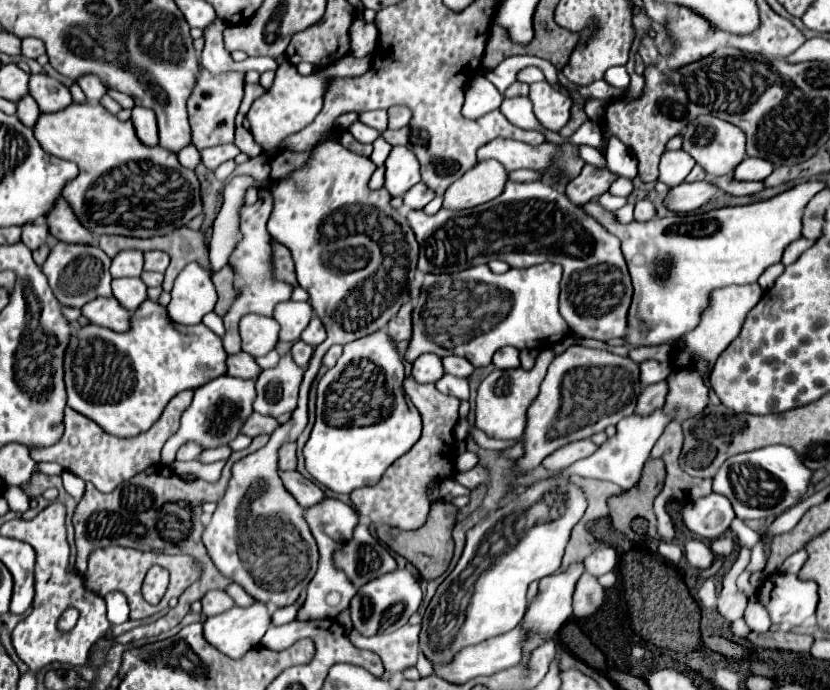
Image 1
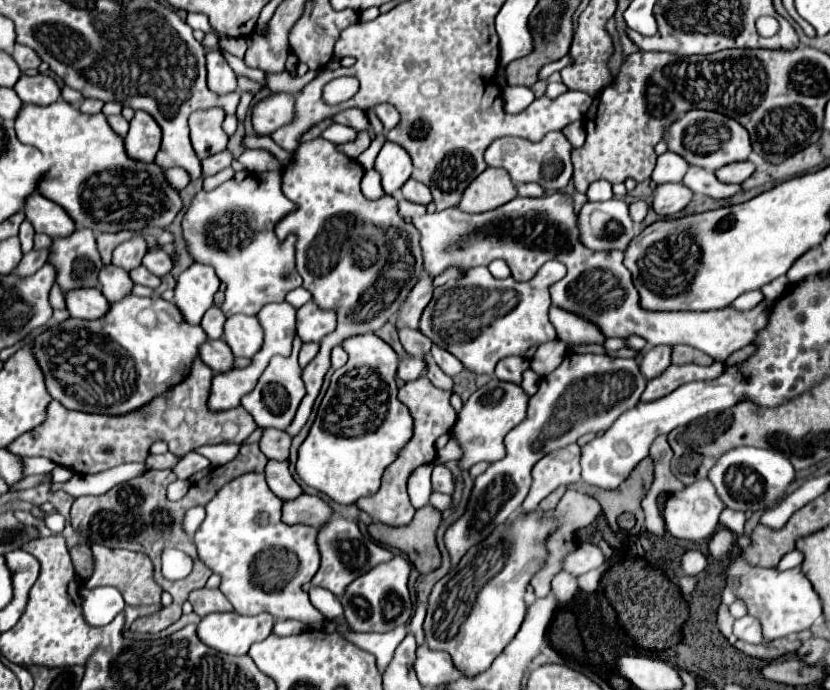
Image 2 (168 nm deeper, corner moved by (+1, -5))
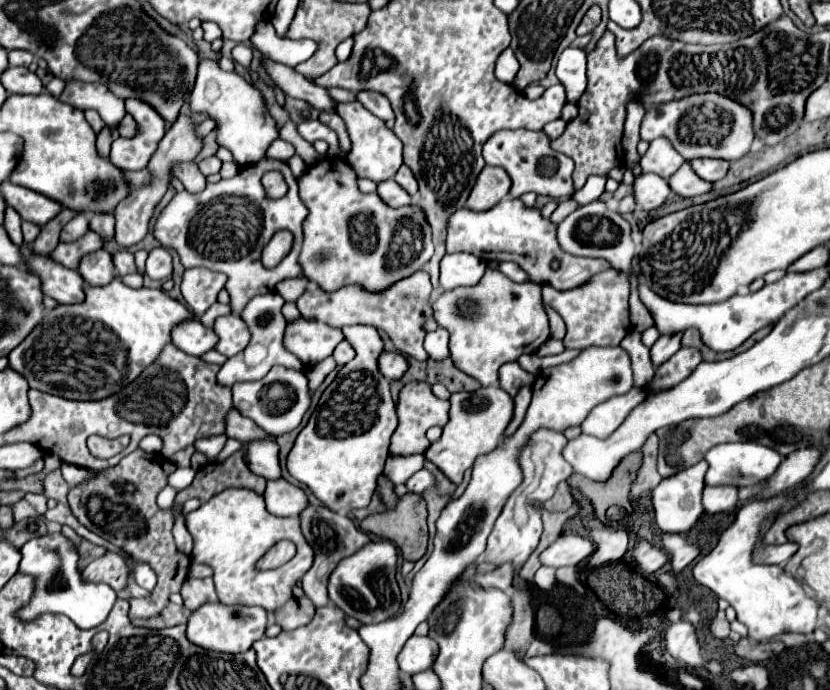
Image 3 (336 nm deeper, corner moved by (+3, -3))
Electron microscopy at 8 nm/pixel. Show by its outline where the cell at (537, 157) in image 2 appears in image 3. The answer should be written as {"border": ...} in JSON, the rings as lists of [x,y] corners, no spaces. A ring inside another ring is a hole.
{"border":[[[528,129],[496,131],[484,143],[484,161],[488,165],[498,165],[506,169],[506,173],[512,179],[512,189],[510,189],[512,197],[520,197],[528,191],[536,195],[546,195],[552,199],[574,195],[574,183],[572,183],[574,161],[564,153],[554,151],[550,147],[550,137],[546,137],[542,131],[528,131]]]}

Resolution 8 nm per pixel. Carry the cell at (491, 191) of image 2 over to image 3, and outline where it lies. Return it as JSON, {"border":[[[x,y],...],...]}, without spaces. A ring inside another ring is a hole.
{"border":[[[486,165],[478,175],[478,181],[468,197],[468,209],[472,211],[486,211],[492,209],[502,197],[510,191],[510,177],[504,169]]]}

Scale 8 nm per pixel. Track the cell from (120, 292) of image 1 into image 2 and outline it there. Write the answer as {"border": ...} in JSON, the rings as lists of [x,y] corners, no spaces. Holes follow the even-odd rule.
{"border":[[[106,265],[100,275],[100,285],[102,285],[102,295],[106,295],[106,299],[110,303],[118,303],[120,299],[124,299],[126,295],[132,293],[134,289],[134,281],[130,279],[130,275],[114,265]]]}

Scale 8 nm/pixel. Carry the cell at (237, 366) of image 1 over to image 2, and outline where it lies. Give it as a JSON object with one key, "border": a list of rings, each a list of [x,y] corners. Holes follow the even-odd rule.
{"border":[[[210,339],[210,343],[206,343],[206,347],[202,347],[202,361],[214,373],[224,373],[224,371],[234,369],[234,353],[222,339],[216,339],[216,341]]]}

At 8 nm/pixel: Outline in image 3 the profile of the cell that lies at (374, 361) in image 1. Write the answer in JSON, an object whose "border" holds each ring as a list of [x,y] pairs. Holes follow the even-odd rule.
{"border":[[[348,325],[342,329],[342,333],[346,341],[354,347],[356,357],[346,363],[338,371],[336,379],[328,385],[328,389],[320,397],[316,411],[310,415],[308,425],[298,433],[294,447],[286,457],[288,473],[296,481],[306,483],[306,487],[334,513],[348,513],[352,509],[368,507],[378,485],[378,477],[384,471],[390,437],[398,425],[396,407],[390,397],[390,383],[388,379],[380,377],[380,369],[376,369],[376,355],[384,351],[378,331],[372,325]]]}

